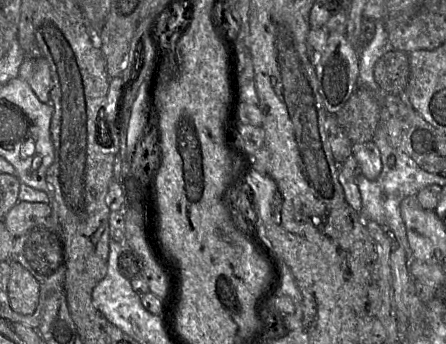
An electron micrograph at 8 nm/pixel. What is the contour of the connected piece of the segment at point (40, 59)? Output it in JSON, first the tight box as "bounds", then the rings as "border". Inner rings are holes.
{"bounds":[19,56,51,103],"border":[[[43,56],[25,57],[19,68],[19,77],[28,83],[42,103],[50,101],[51,75]]]}

